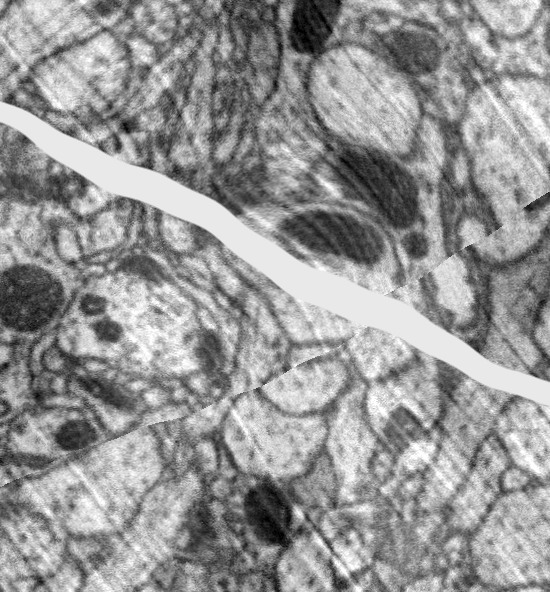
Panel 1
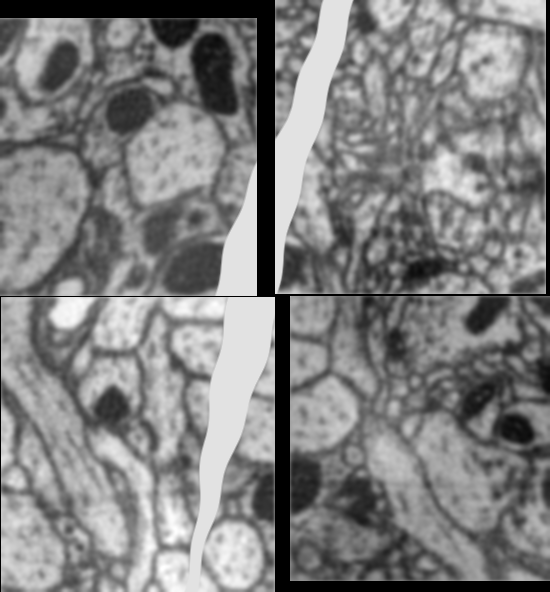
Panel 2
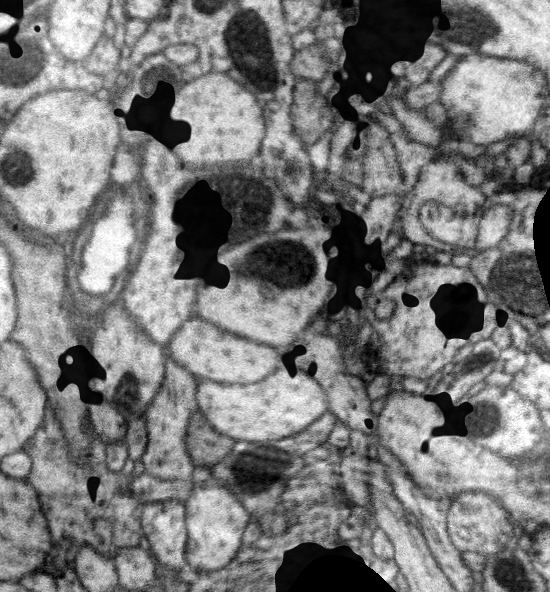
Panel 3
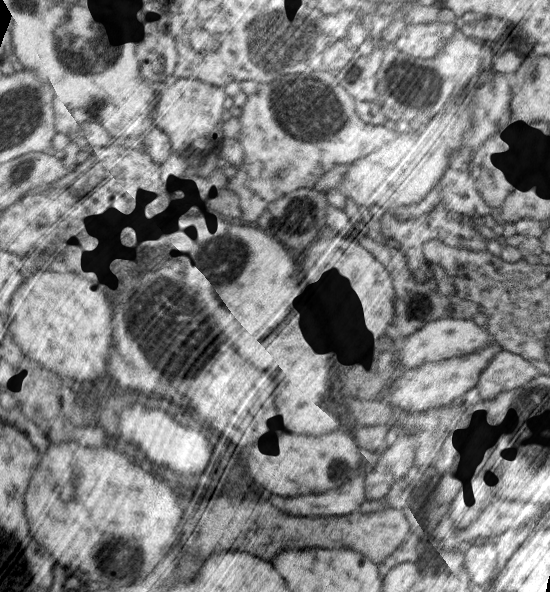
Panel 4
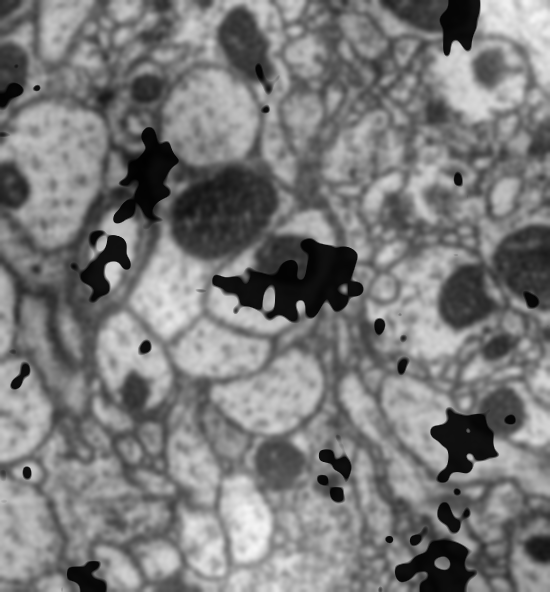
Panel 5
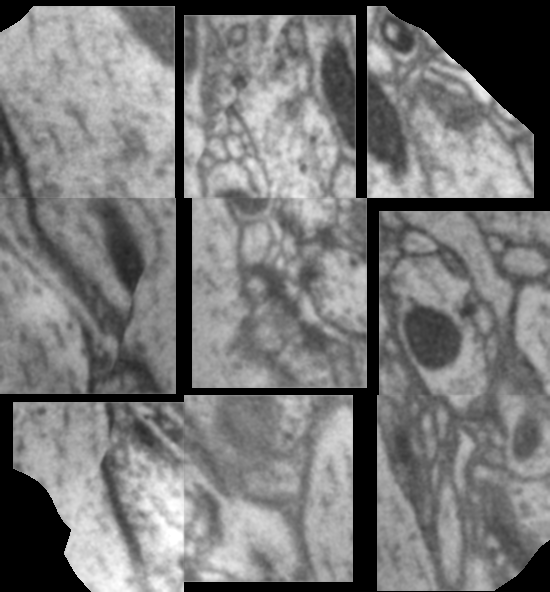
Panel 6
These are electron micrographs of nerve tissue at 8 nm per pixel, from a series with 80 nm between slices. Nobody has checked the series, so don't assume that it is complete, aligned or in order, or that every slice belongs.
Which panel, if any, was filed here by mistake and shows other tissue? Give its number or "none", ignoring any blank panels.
6

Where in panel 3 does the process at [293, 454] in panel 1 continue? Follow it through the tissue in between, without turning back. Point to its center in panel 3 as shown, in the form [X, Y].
[263, 411]

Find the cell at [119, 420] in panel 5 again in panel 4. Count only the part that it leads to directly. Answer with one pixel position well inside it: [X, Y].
[349, 497]

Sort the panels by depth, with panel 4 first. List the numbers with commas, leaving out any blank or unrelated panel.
4, 5, 3, 1, 2

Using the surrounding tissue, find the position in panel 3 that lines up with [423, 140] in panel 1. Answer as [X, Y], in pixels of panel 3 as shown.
[161, 160]

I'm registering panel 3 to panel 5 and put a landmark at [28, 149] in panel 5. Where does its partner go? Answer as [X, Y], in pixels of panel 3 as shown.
[41, 127]

